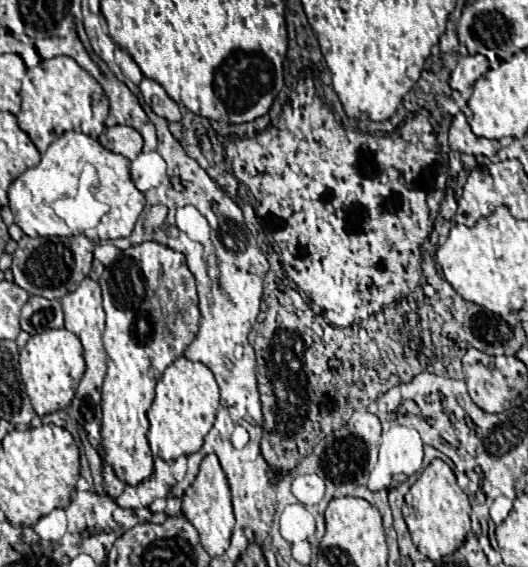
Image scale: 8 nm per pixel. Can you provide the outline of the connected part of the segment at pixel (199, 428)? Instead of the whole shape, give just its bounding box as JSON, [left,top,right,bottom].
[148,357,218,461]

